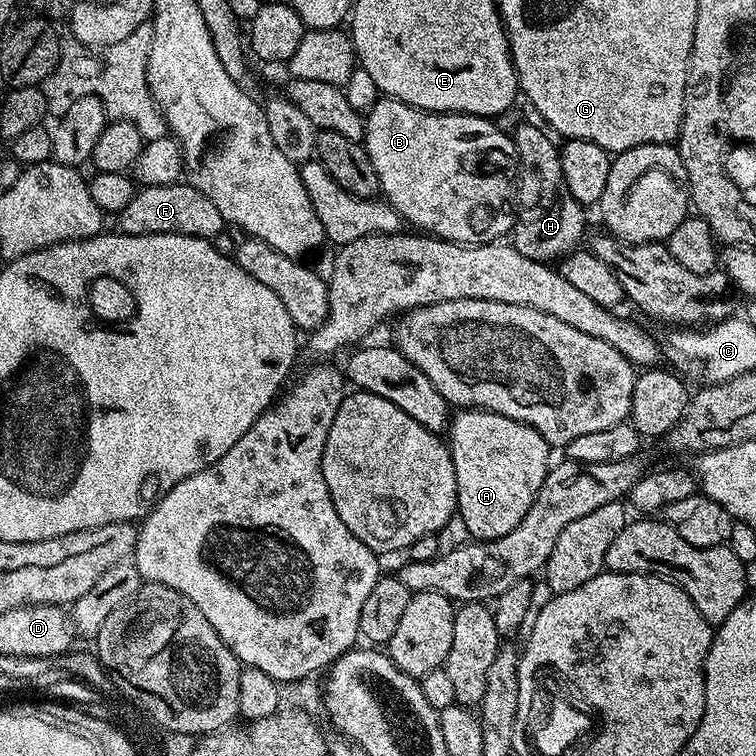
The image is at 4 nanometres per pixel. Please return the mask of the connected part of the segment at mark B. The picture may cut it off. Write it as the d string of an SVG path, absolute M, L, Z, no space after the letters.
M382 98L366 113L362 143L366 154L370 154L370 162L374 162L374 170L378 170L378 182L383 199L392 205L392 209L400 215L401 221L408 223L409 220L413 224L409 224L413 229L438 236L441 240L452 240L455 244L491 244L503 241L511 233L516 195L516 147L511 135L507 131L504 133L496 124L499 123L483 116L465 116L455 112L424 112L406 102L391 98Z

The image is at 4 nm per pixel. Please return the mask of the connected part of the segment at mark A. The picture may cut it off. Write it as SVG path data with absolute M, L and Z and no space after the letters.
M469 408L457 411L451 417L446 443L448 451L452 453L456 475L456 510L463 522L466 522L471 539L493 540L510 534L510 530L514 530L514 526L518 526L518 522L526 518L548 473L550 445L546 438L542 438L538 430L522 422L514 422L514 418L506 418L497 412L486 412L479 408Z

